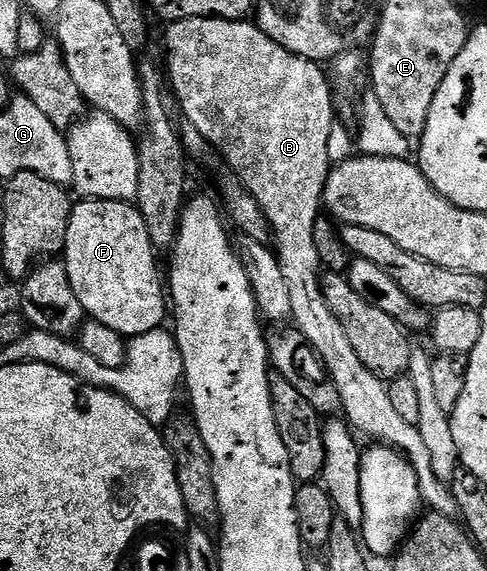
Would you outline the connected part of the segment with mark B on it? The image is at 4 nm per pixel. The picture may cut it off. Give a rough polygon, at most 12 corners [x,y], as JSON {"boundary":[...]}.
{"boundary":[[250,20],[169,23],[185,117],[256,196],[293,325],[359,435],[458,514],[352,349],[312,232],[336,121],[321,65]]}

